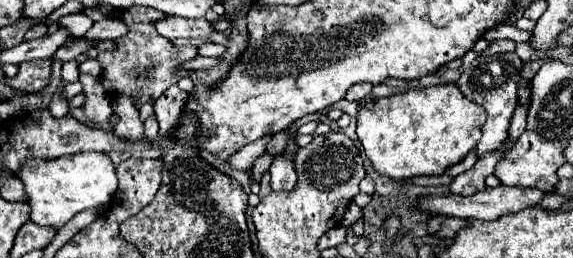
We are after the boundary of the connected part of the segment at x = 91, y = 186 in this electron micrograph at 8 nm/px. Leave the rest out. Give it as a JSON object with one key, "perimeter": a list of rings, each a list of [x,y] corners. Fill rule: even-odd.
{"perimeter":[[[80,152],[70,156],[60,156],[52,160],[44,158],[26,158],[16,172],[16,178],[22,180],[28,204],[32,208],[32,222],[40,226],[64,226],[76,212],[82,212],[86,208],[104,206],[112,202],[118,180],[116,180],[116,166],[106,154],[100,152]]]}

